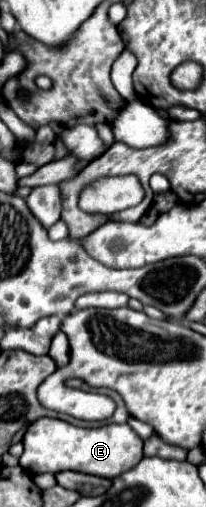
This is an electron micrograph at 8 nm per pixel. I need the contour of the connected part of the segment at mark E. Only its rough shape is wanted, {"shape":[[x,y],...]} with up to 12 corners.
{"shape":[[29,424],[19,462],[31,474],[131,470],[143,440],[129,424]]}

